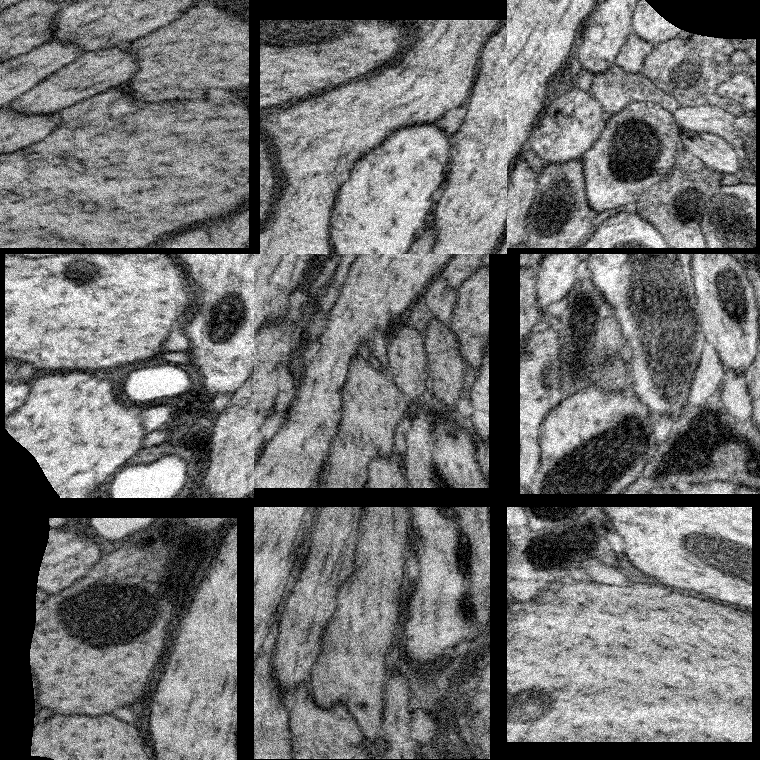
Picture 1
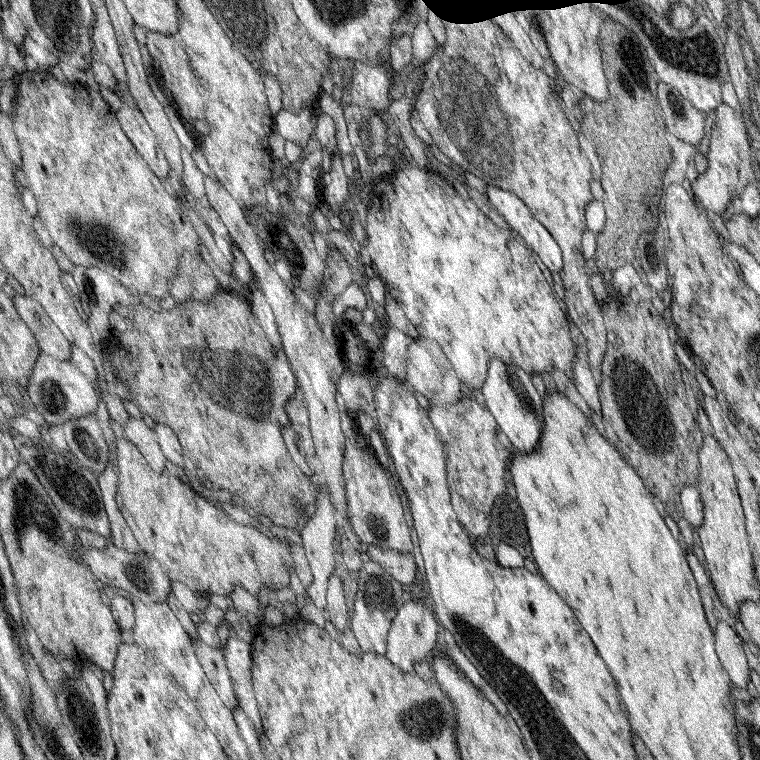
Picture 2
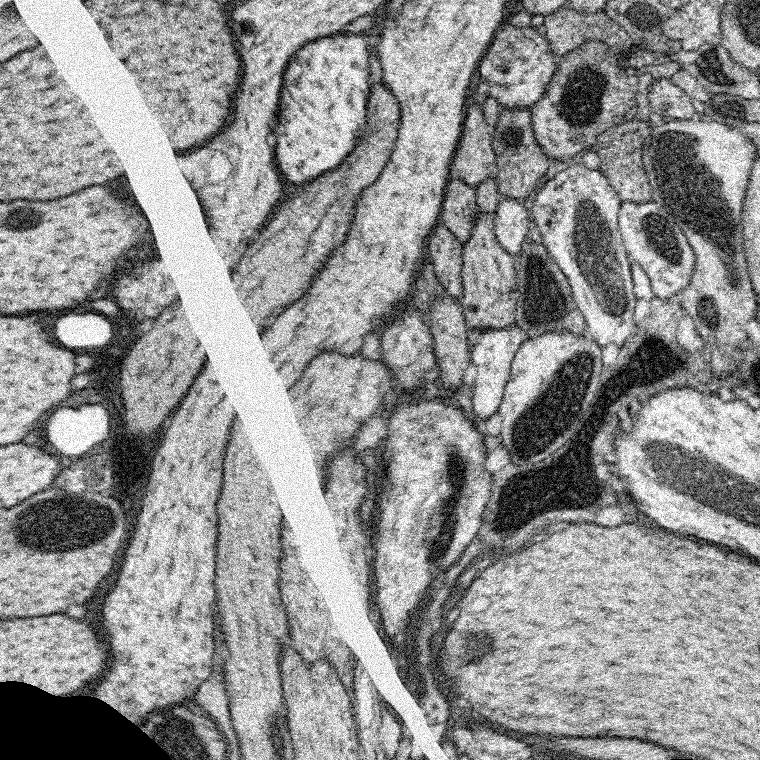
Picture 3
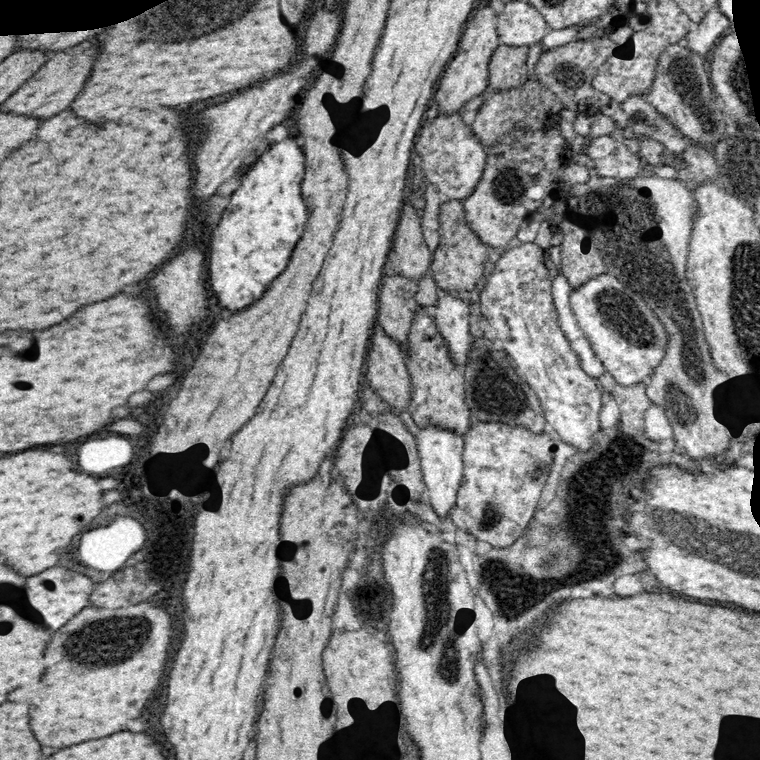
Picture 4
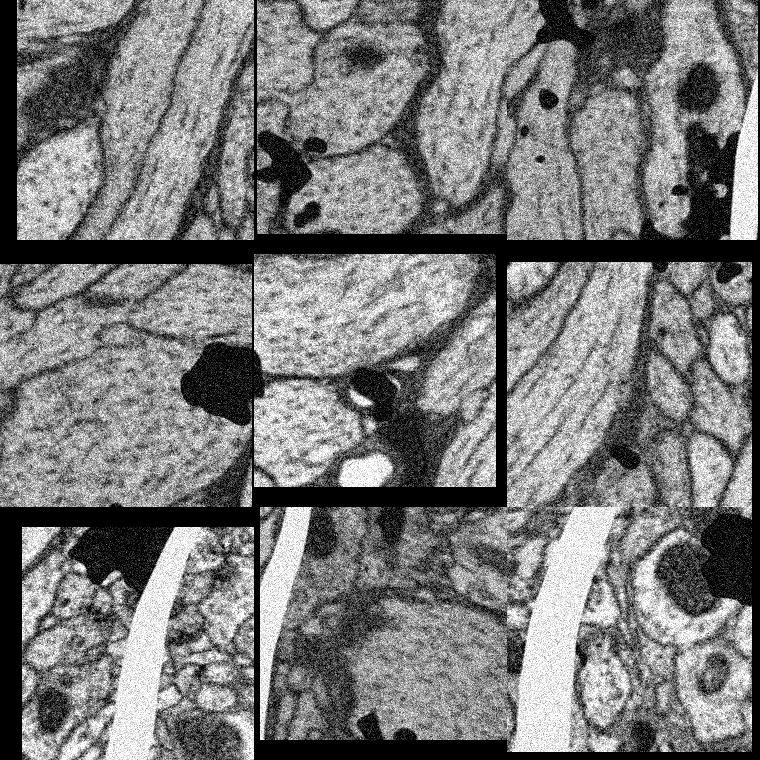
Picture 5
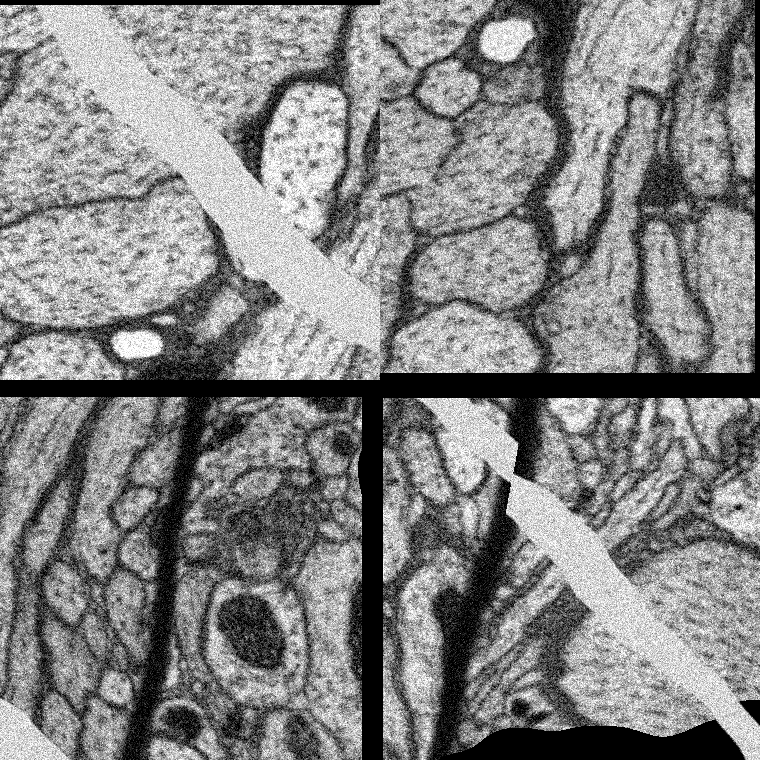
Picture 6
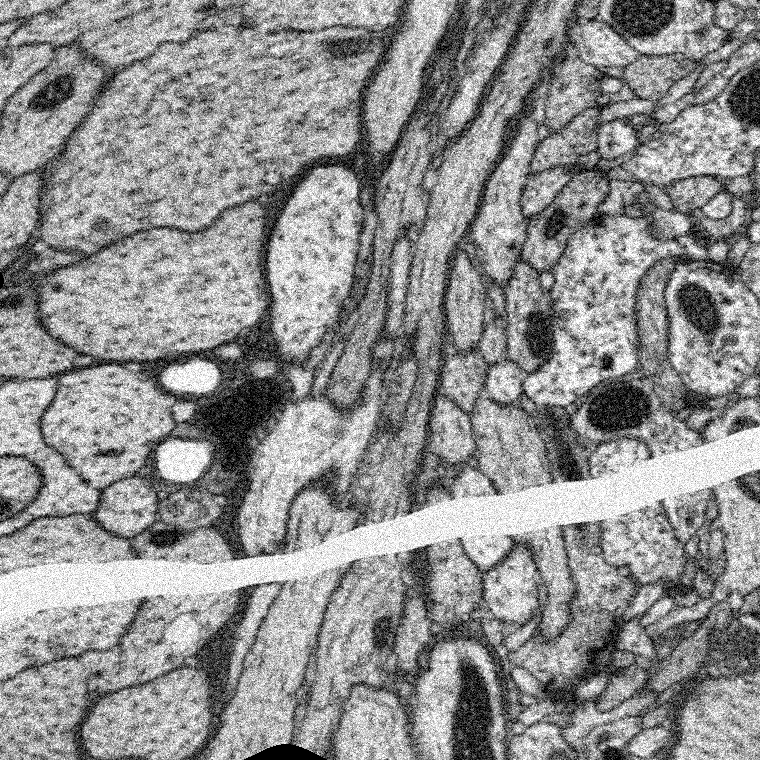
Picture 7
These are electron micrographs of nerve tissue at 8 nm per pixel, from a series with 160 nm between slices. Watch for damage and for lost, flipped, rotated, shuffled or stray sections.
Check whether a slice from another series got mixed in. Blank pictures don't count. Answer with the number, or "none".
2

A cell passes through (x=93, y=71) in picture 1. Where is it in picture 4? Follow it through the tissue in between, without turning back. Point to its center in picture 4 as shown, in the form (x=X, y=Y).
(x=52, y=90)

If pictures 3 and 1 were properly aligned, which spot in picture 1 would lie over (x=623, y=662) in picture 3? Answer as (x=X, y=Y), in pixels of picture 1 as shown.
(x=664, y=718)

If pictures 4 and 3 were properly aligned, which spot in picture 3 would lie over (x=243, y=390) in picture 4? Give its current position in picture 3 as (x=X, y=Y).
(x=300, y=280)

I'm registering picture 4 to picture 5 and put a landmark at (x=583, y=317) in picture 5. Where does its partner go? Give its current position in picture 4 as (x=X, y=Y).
(x=311, y=338)

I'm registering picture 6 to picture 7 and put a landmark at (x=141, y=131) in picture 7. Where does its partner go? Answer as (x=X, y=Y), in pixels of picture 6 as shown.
(x=89, y=98)

